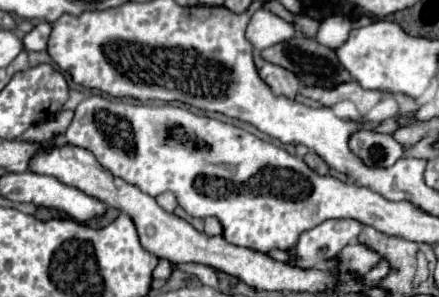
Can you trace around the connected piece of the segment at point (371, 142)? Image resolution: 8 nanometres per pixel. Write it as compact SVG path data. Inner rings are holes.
M358 129L350 135L350 149L364 159L366 165L390 167L402 157L402 145L392 135L384 135L372 129Z

